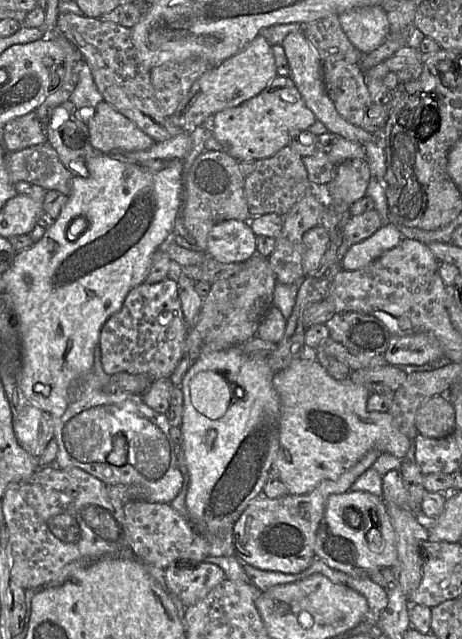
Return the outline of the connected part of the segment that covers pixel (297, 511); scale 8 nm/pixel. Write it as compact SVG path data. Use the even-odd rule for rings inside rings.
M376 450L369 451L337 479L323 480L307 494L255 498L233 527L236 556L243 563L266 571L295 574L307 569L316 559L314 544L327 498L348 492L355 480L373 466L379 455Z

